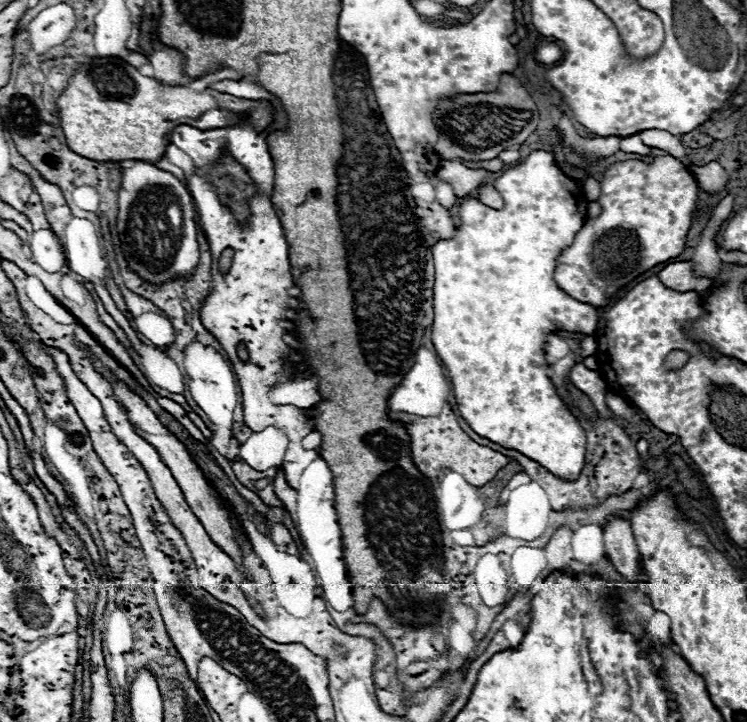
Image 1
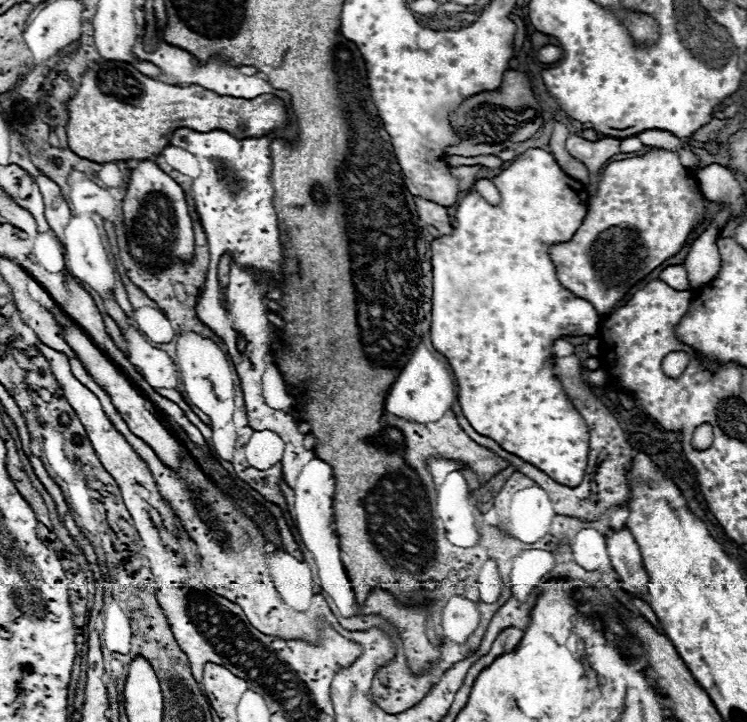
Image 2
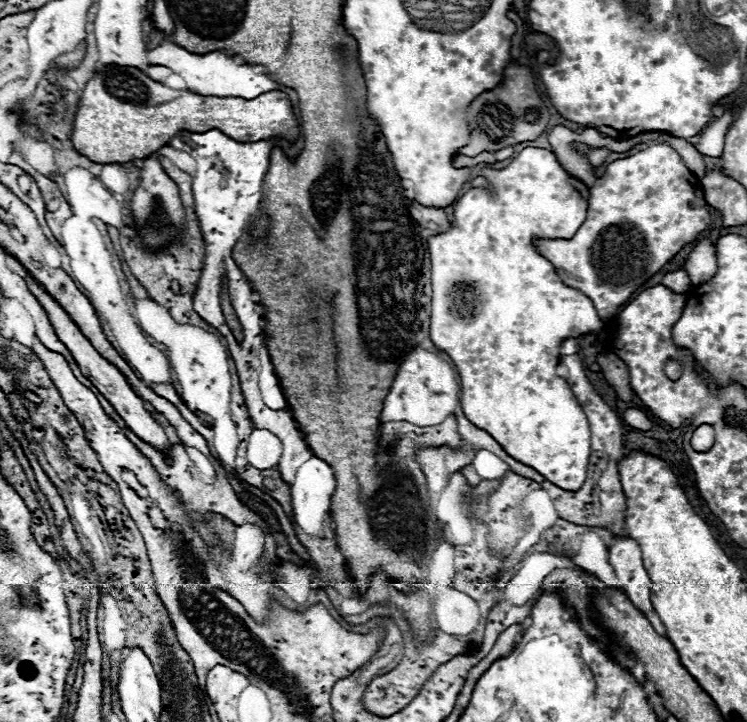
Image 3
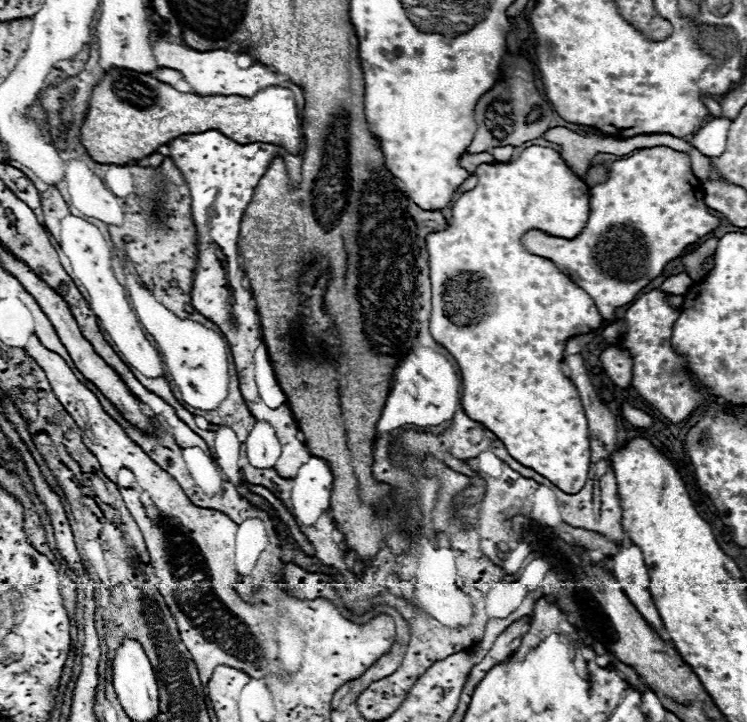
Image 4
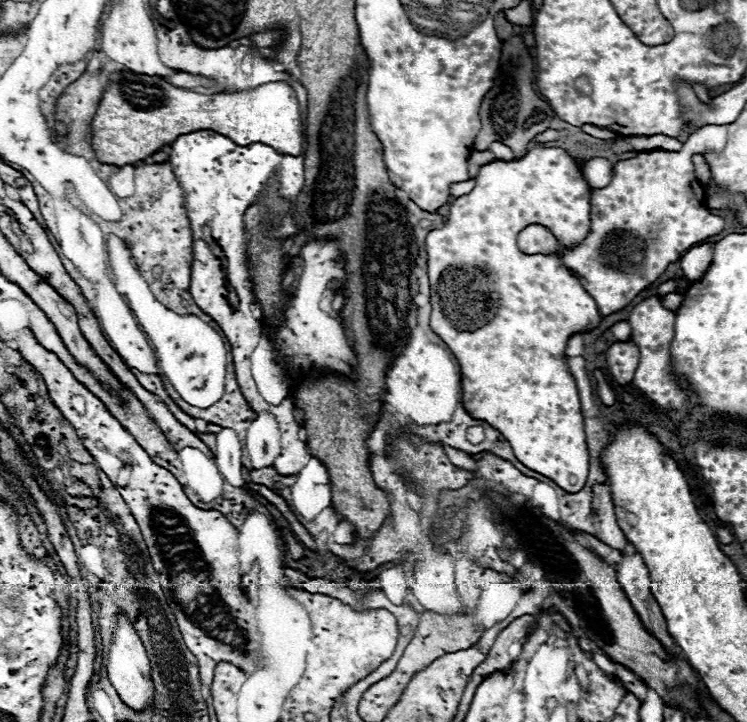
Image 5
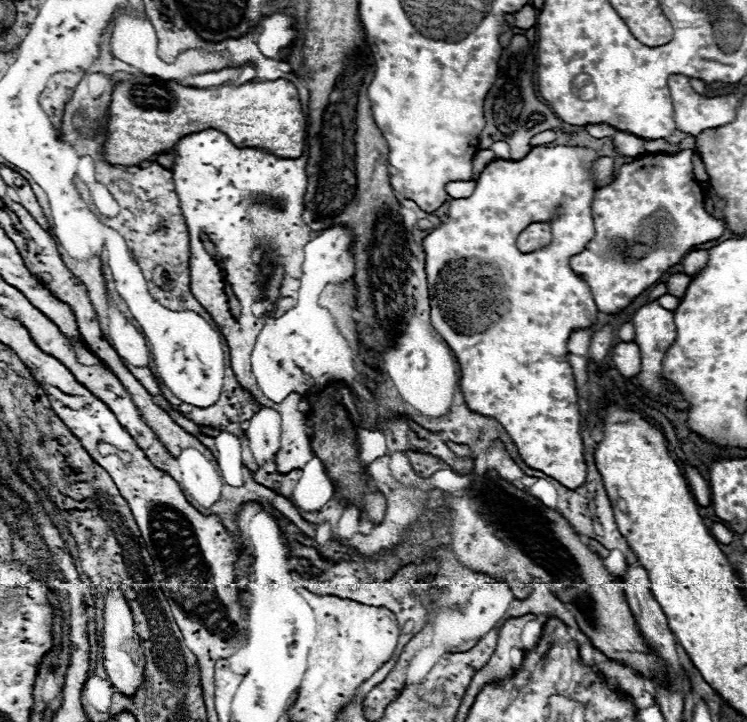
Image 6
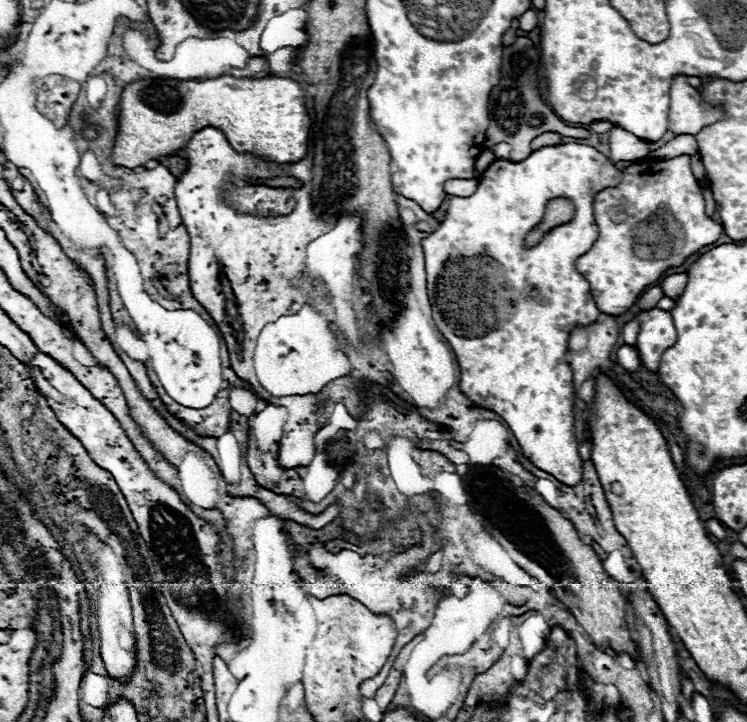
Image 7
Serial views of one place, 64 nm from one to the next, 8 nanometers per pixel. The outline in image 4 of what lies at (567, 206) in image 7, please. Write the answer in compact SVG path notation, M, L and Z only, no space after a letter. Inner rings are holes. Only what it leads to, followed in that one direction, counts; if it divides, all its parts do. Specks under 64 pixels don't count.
M724 118L710 120L710 122L702 124L702 128L692 136L692 140L688 144L694 146L696 150L700 150L702 154L718 157L725 150L728 126L730 126L730 120L724 120ZM656 146L616 160L608 180L590 188L590 220L578 238L560 240L542 230L528 230L522 244L530 254L556 262L590 294L600 316L612 318L616 308L630 304L646 284L662 274L672 258L678 258L682 250L718 226L720 220L704 204L704 188L692 172L690 156Z

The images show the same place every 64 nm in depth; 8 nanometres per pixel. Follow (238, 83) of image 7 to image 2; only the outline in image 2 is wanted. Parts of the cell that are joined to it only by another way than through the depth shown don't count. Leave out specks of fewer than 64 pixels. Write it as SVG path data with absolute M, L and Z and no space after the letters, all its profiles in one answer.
M94 62L88 72L82 78L80 90L76 96L68 102L70 120L68 120L68 146L72 146L72 152L80 154L82 158L88 158L92 162L116 162L116 160L148 160L152 156L158 156L168 144L172 134L178 128L192 128L196 132L208 132L208 130L226 130L238 138L260 138L276 128L288 126L288 112L282 98L274 94L262 94L254 100L244 98L232 98L232 96L218 96L208 90L202 90L200 86L168 86L164 82L158 82L154 78L144 76L138 72L132 64L126 62Z

